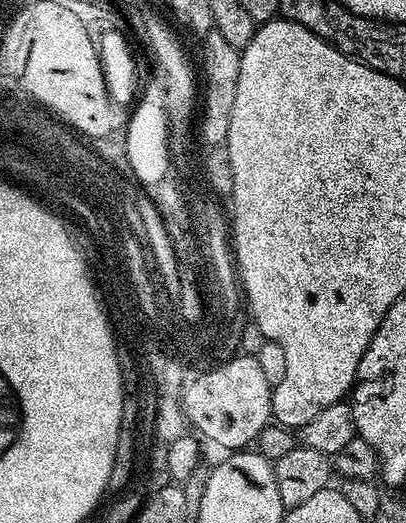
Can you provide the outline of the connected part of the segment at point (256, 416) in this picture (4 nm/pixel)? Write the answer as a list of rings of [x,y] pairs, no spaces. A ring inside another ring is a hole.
[[[236,354],[225,368],[202,378],[188,392],[188,407],[184,411],[186,423],[192,429],[195,427],[194,431],[204,441],[212,440],[227,448],[223,450],[243,450],[254,445],[263,428],[272,423],[273,384],[267,381],[267,372],[259,362],[256,357]]]

